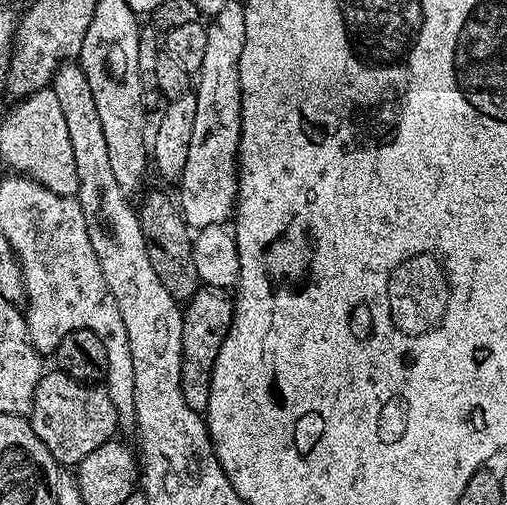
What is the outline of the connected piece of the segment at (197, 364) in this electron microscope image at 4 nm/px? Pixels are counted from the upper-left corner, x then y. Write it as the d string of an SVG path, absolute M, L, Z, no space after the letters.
M201 284L192 298L187 299L183 307L182 320L182 376L180 387L182 396L194 412L203 415L210 400L210 380L214 372L214 360L218 360L218 352L222 348L222 340L226 340L228 330L232 326L234 298L228 290L217 286Z

